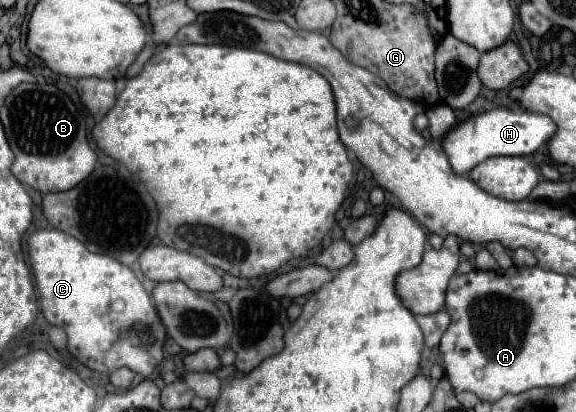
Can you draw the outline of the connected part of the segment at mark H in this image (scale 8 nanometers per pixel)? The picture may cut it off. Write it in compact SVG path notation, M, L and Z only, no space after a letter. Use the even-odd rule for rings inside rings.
M492 109L480 115L472 115L454 127L444 139L442 147L452 165L454 173L466 175L472 171L480 161L496 155L530 155L538 147L546 145L548 139L556 133L556 125L550 117L530 113L524 109L510 111L510 109Z

